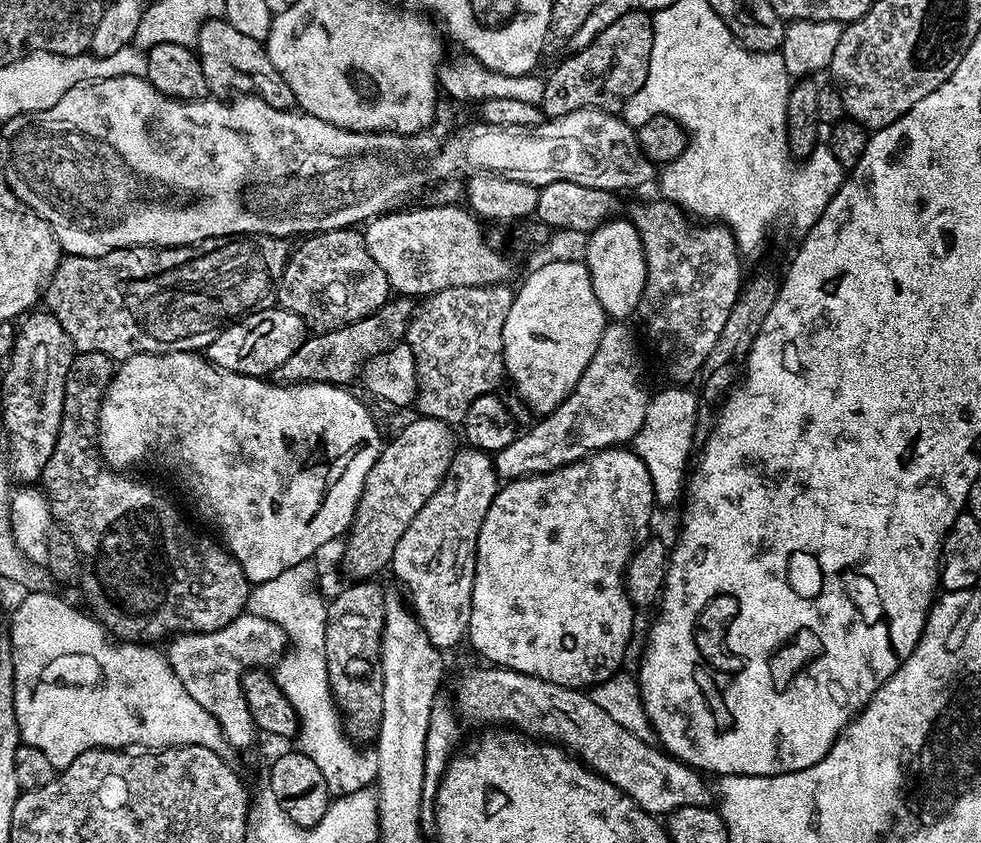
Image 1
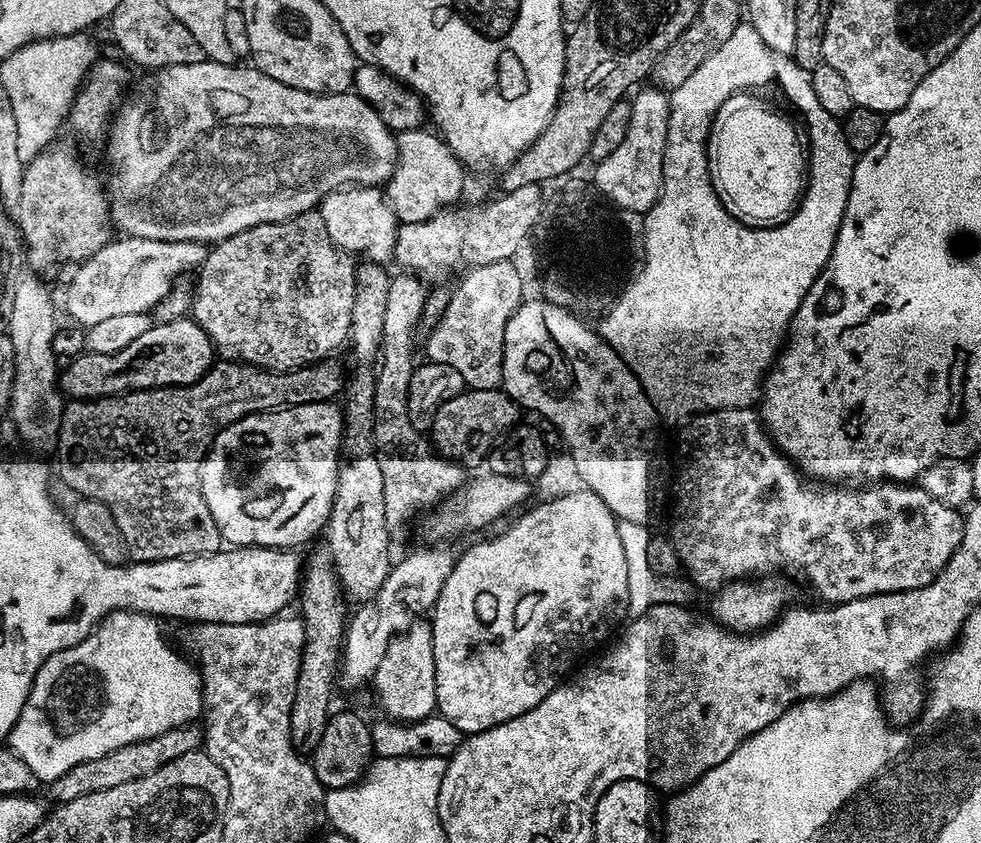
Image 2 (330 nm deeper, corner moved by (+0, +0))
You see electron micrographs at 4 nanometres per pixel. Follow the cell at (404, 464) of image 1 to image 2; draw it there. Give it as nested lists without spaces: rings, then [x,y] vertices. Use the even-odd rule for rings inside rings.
[[[473,388],[462,391],[454,398],[450,398],[450,402],[446,402],[436,412],[430,429],[431,443],[435,451],[446,460],[461,466],[483,465],[497,441],[517,423],[516,412],[518,413],[516,401],[500,388],[490,390]]]

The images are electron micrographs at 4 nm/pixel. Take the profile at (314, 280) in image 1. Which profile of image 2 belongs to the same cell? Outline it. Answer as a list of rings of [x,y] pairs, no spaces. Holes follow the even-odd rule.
[[[319,211],[303,212],[282,222],[250,226],[250,230],[242,230],[242,234],[234,234],[230,238],[213,243],[207,249],[196,275],[198,282],[194,284],[191,317],[208,335],[212,347],[225,361],[250,364],[254,368],[265,368],[268,372],[292,372],[296,368],[305,368],[307,364],[317,364],[318,361],[331,357],[335,348],[345,347],[350,330],[350,314],[354,310],[356,297],[356,264],[353,257],[337,248],[330,234],[326,234],[326,222],[322,222]]]

